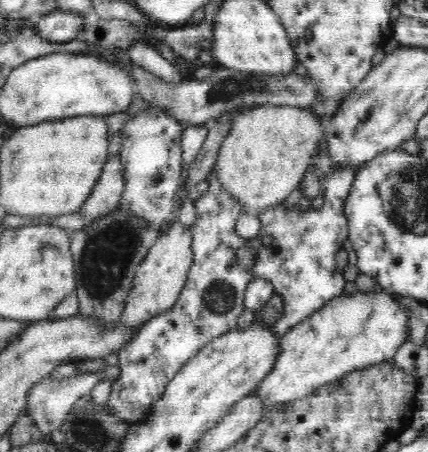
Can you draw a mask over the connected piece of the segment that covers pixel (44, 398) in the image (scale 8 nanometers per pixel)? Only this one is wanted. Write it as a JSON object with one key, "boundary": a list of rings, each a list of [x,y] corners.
{"boundary":[[[107,366],[103,371],[99,371],[99,373],[77,373],[60,380],[51,377],[41,379],[39,383],[35,383],[28,390],[27,414],[25,415],[25,419],[33,421],[43,435],[51,434],[52,431],[60,429],[63,423],[65,423],[77,399],[81,399],[83,396],[89,397],[95,385],[99,381],[103,381],[103,379],[114,381],[118,377],[119,372],[120,369],[118,366]]]}

